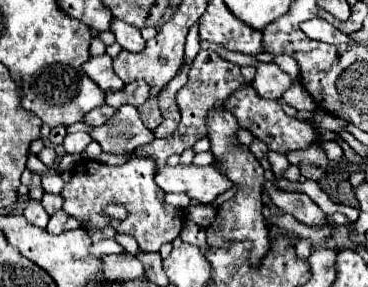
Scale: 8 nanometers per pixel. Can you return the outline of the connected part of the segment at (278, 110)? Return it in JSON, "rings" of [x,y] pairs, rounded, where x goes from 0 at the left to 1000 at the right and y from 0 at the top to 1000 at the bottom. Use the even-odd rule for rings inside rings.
{"rings":[[[666,303],[666,310],[644,317],[644,324],[633,324],[633,338],[622,338],[622,352],[611,352],[611,380],[644,408],[644,422],[649,422],[649,436],[660,449],[682,456],[688,477],[698,477],[704,491],[726,498],[736,526],[785,533],[785,526],[834,519],[845,505],[856,505],[861,484],[867,484],[867,463],[861,463],[851,429],[813,422],[807,408],[785,408],[769,387],[769,373],[758,366],[758,352],[704,338],[688,303]]]}

